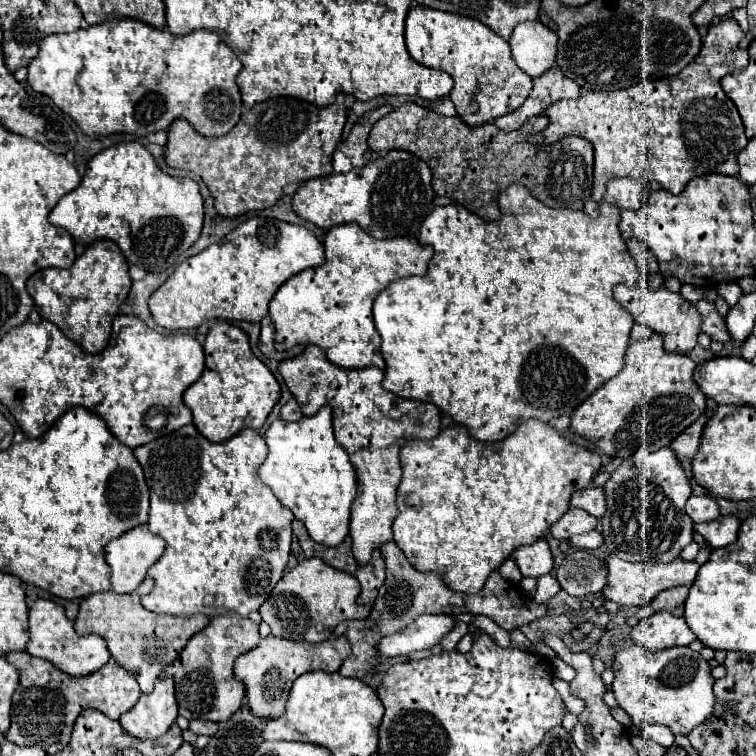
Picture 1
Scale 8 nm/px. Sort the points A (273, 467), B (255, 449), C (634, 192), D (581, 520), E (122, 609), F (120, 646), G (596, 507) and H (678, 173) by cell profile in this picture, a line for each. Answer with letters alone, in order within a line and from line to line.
A
B
C
D
E F
G
H

